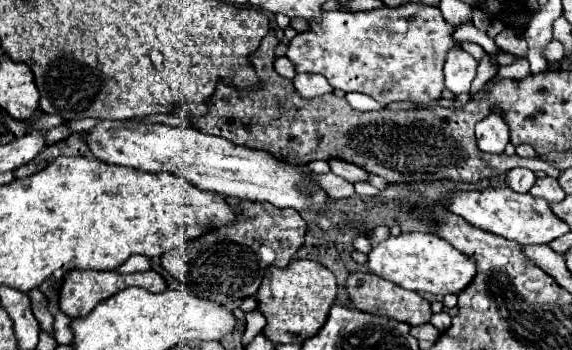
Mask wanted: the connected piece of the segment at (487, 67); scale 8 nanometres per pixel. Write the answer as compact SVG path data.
M486 53L485 56L478 62L477 76L471 84L470 96L474 96L479 92L484 85L495 76L498 67L493 65L490 61L490 54Z

